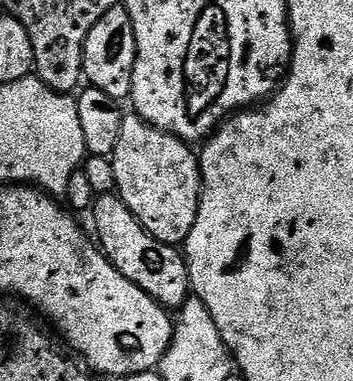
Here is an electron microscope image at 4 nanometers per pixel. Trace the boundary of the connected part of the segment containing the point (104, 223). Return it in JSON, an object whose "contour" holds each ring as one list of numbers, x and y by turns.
{"contour":[[110,193,96,196,91,208,91,216,97,222,96,242,105,256,112,261,115,269,127,277,143,293,147,293,155,302,166,309,179,309,189,300,191,288,189,285,189,270,185,264,185,256,174,244,164,243,147,233,143,225,127,209,120,195]]}

